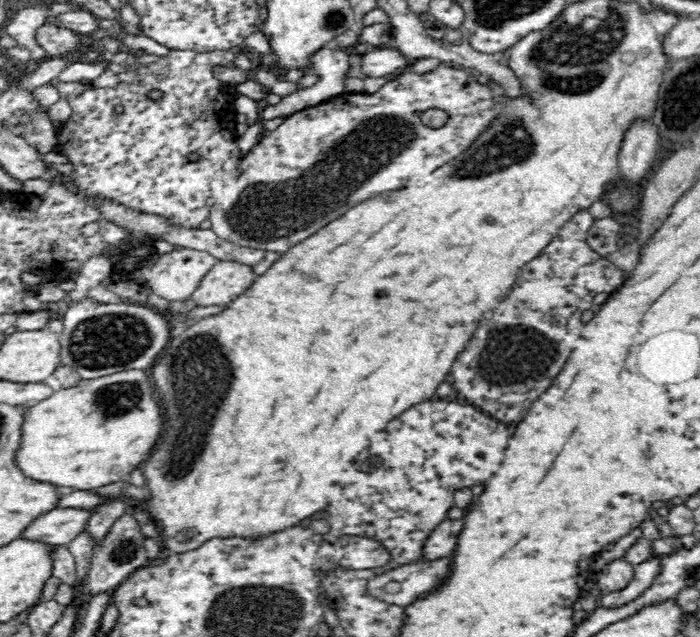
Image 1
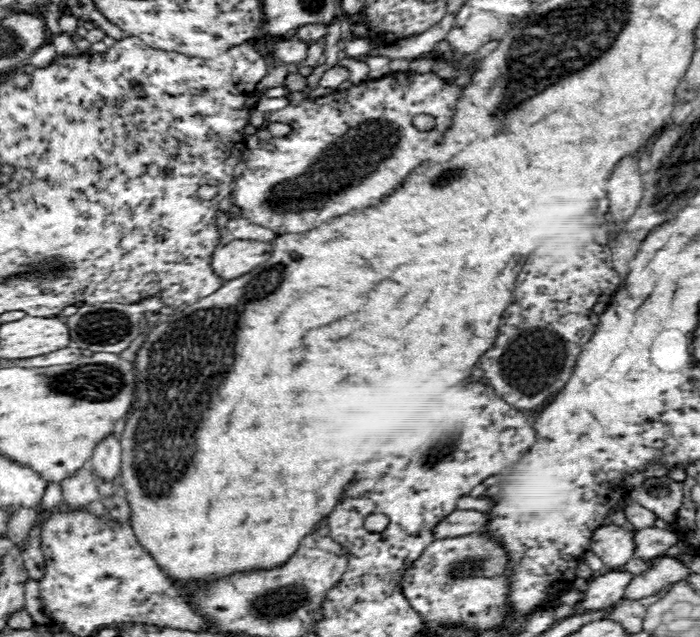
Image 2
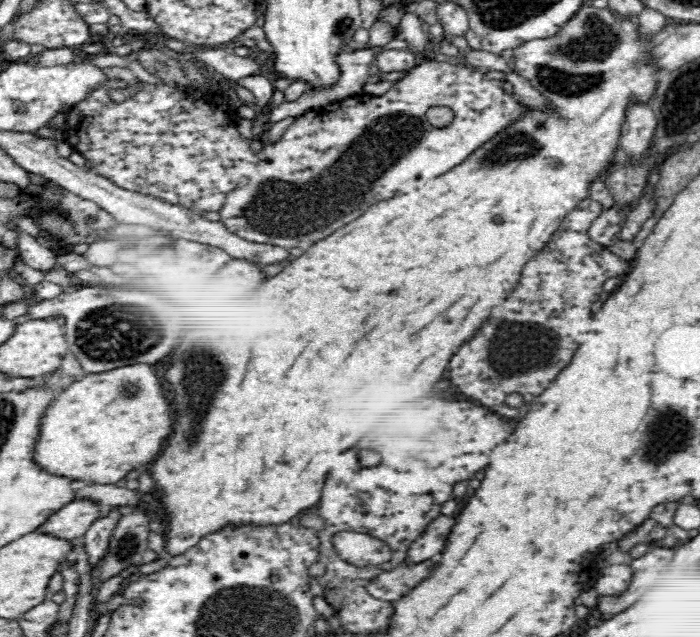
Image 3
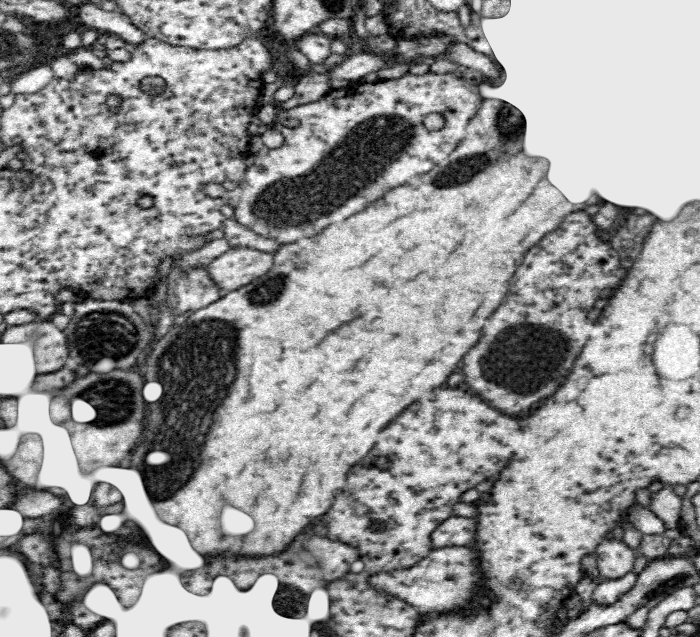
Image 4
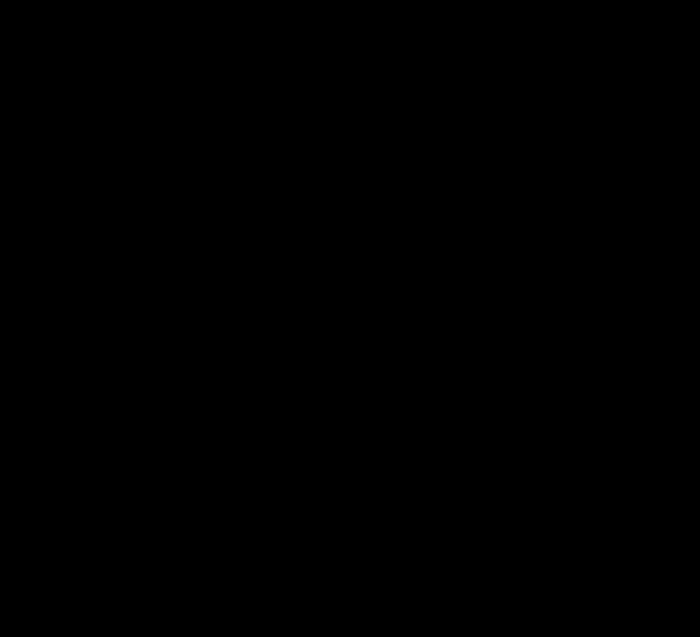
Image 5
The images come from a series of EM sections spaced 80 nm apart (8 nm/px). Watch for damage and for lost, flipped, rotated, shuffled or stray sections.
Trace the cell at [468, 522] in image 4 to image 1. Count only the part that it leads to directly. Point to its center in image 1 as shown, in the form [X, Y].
[443, 541]

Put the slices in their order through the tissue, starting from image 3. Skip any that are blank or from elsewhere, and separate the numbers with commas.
3, 1, 4, 2

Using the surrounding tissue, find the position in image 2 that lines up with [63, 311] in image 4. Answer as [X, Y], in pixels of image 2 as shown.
[65, 309]

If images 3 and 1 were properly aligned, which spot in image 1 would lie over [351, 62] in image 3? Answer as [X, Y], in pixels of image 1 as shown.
[345, 65]

